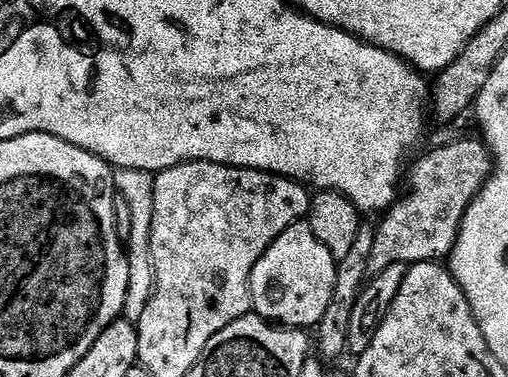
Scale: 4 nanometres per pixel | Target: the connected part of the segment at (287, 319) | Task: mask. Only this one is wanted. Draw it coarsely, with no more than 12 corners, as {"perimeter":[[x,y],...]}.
{"perimeter":[[296,222],[252,272],[255,316],[319,325],[336,260]]}

